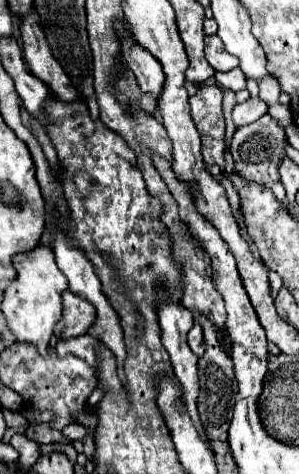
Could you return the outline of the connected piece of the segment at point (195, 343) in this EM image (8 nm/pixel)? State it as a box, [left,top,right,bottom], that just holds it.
[187,322,205,358]

